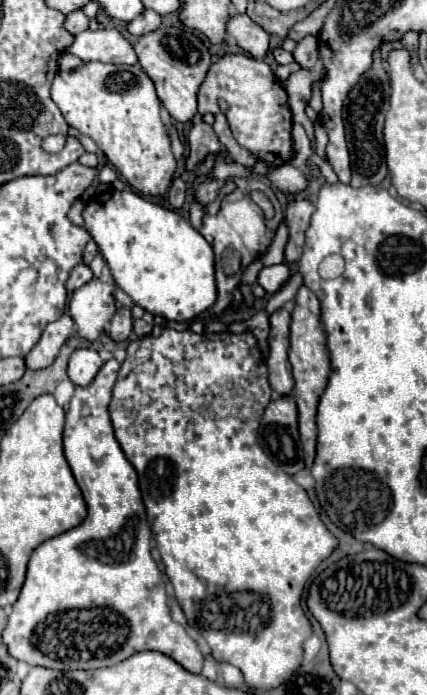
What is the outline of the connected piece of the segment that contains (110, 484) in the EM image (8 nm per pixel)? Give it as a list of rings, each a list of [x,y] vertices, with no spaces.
[[[109,359],[101,369],[99,373],[95,375],[95,379],[87,385],[87,387],[75,387],[75,395],[71,399],[71,403],[67,405],[67,411],[65,411],[65,431],[63,431],[63,449],[65,449],[65,457],[67,457],[67,463],[75,475],[75,481],[85,497],[85,503],[87,503],[87,517],[81,525],[41,543],[33,553],[31,553],[31,559],[29,559],[29,565],[27,565],[27,575],[25,575],[25,583],[21,587],[21,593],[19,593],[19,599],[17,603],[13,605],[13,611],[9,615],[9,621],[7,621],[7,627],[3,629],[3,643],[7,645],[7,651],[11,657],[15,657],[17,661],[25,661],[29,665],[39,665],[39,667],[47,667],[47,669],[57,669],[57,671],[69,671],[69,669],[97,669],[97,667],[109,667],[109,665],[115,665],[127,657],[131,657],[133,653],[139,653],[139,651],[159,651],[171,659],[175,659],[183,669],[187,669],[189,673],[201,673],[201,667],[203,667],[203,655],[197,647],[197,643],[185,633],[185,629],[175,623],[169,615],[169,607],[167,607],[167,595],[165,595],[165,583],[161,579],[161,573],[157,571],[157,563],[153,561],[151,557],[151,527],[147,523],[147,515],[145,515],[145,507],[143,507],[143,501],[141,501],[141,493],[139,493],[139,485],[137,485],[137,473],[133,469],[133,465],[127,461],[127,457],[123,455],[115,435],[113,435],[113,427],[111,427],[111,419],[109,419],[109,401],[111,401],[111,393],[113,393],[113,385],[117,381],[117,373],[119,373],[119,361],[117,359]]]

